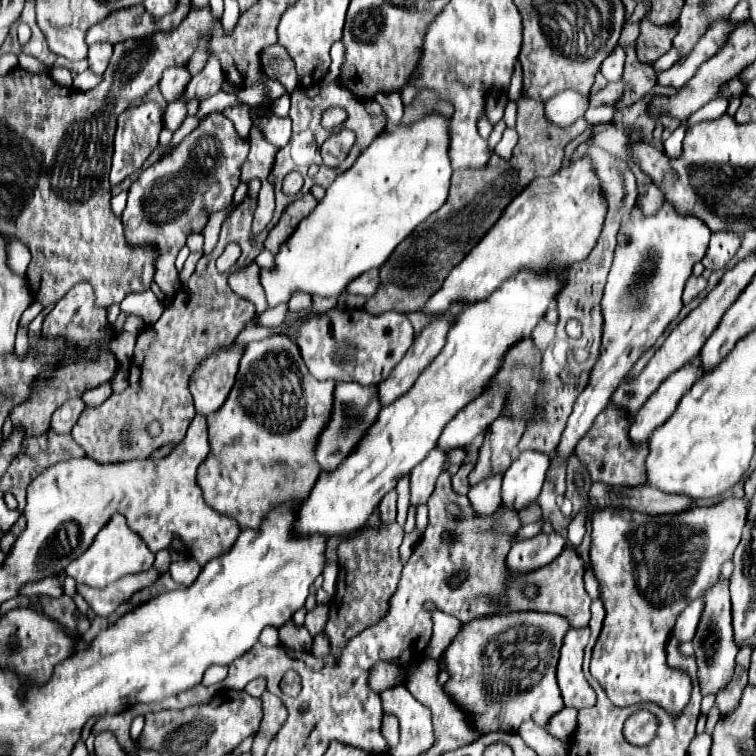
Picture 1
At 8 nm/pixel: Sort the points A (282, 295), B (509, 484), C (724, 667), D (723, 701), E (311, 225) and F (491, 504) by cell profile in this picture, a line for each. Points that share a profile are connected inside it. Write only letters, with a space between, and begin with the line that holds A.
A E
B
C
D
F

